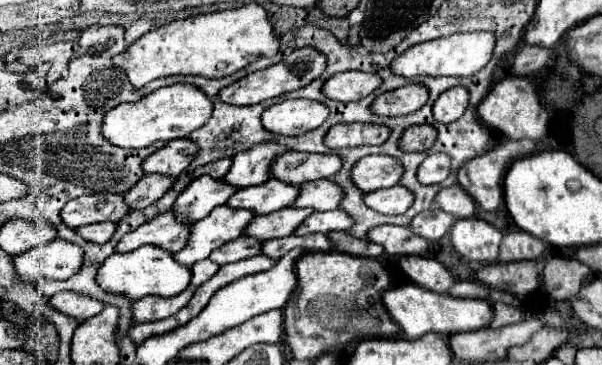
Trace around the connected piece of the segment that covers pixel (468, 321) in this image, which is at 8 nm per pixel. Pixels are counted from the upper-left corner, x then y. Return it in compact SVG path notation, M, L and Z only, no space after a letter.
M404 284L390 288L382 294L382 302L390 316L396 320L396 324L404 330L406 338L420 338L420 334L436 332L442 336L456 334L456 332L470 332L486 328L492 318L492 306L484 300L470 300L470 298L452 298L450 294L436 294L430 290L424 290L416 284Z

